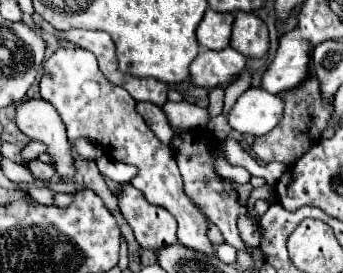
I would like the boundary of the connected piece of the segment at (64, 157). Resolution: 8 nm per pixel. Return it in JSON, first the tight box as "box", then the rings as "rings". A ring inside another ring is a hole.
{"box":[17,98,75,178],"rings":[[[31,98],[17,104],[17,126],[31,140],[37,140],[47,146],[47,154],[51,156],[51,166],[55,172],[65,178],[75,174],[75,162],[71,156],[71,142],[67,140],[65,126],[57,114],[57,110],[41,102],[41,98]]]}

